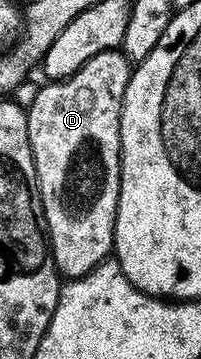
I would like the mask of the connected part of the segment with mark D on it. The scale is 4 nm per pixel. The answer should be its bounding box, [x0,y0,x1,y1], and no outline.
[26,50,132,280]

